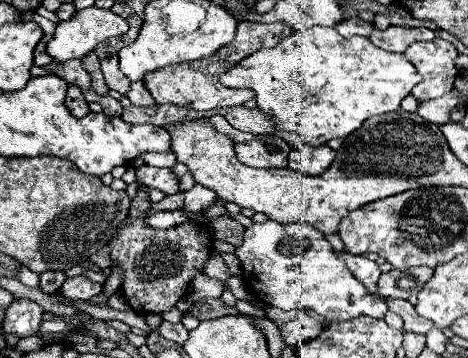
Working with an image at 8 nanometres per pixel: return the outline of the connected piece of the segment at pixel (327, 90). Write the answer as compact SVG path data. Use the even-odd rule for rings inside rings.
M314 26L304 32L292 32L288 38L280 40L278 46L254 52L220 78L220 84L226 88L230 86L254 90L258 108L276 122L278 132L274 136L294 146L302 142L320 146L332 138L346 138L350 132L360 128L366 118L398 110L404 96L408 96L418 82L420 74L404 54L394 54L376 48L364 36L342 38L334 28L328 30L326 26Z

